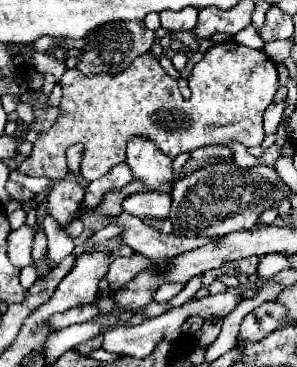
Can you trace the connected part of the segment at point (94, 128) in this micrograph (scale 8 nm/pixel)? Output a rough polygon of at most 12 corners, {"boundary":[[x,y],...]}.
{"boundary":[[234,40],[194,66],[190,100],[150,54],[64,84],[22,174],[82,178],[132,134],[172,158],[264,140],[274,62]]}

